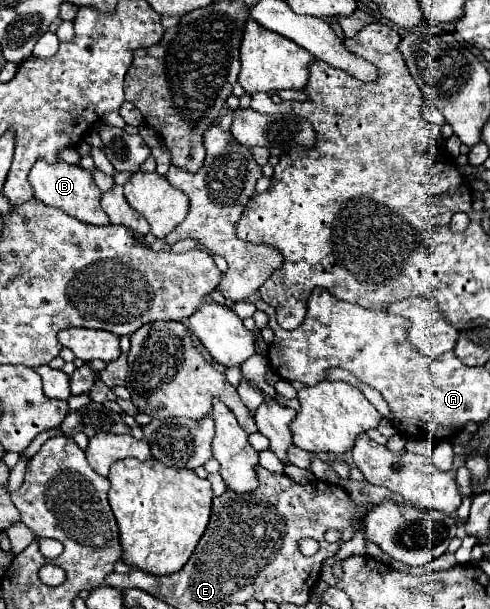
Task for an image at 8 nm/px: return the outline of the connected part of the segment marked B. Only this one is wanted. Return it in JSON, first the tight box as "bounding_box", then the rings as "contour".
{"bounding_box":[30,160,110,226],"contour":[[[38,160],[32,170],[30,170],[30,186],[34,190],[34,198],[38,198],[40,202],[44,202],[46,206],[54,206],[54,208],[60,208],[64,210],[68,216],[80,220],[80,222],[88,222],[88,224],[98,224],[98,226],[104,226],[108,224],[110,220],[106,218],[104,210],[100,208],[100,198],[98,194],[100,188],[96,186],[96,182],[92,180],[92,172],[80,168],[80,166],[74,166],[74,164],[66,164],[66,162],[54,162],[54,164],[48,164],[44,160]]]}

